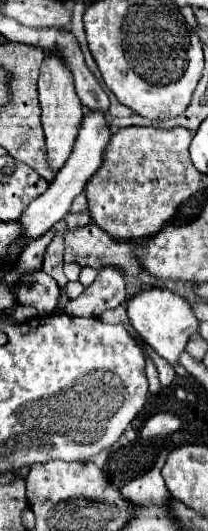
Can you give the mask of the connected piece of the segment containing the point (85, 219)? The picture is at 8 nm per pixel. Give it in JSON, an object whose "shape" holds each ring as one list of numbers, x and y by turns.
{"shape":[[84,212,84,214,68,214,66,216,66,224,68,224,68,228,72,230,72,228,82,228,82,226,88,226,90,224,90,216]]}

